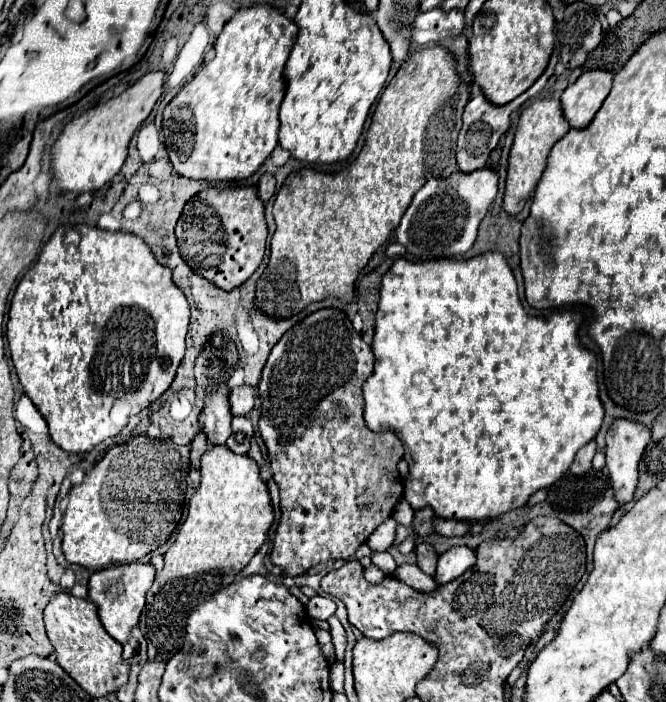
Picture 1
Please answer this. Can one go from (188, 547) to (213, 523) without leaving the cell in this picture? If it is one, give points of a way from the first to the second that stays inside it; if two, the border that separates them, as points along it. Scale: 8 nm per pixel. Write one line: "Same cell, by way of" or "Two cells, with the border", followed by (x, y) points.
Same cell, by way of (203, 540)

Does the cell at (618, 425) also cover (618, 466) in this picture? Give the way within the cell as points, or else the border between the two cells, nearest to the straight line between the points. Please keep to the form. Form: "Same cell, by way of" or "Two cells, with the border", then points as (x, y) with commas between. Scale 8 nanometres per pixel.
Same cell, by way of (616, 446)

